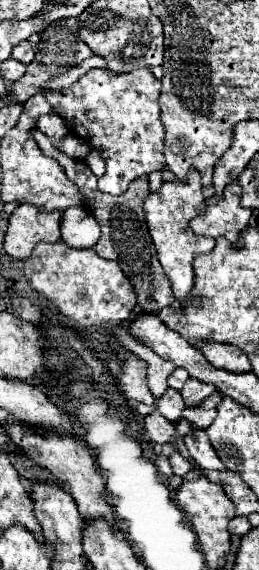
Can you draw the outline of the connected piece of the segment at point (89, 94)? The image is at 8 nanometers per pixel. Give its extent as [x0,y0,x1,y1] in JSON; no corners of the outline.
[48,67,164,195]

